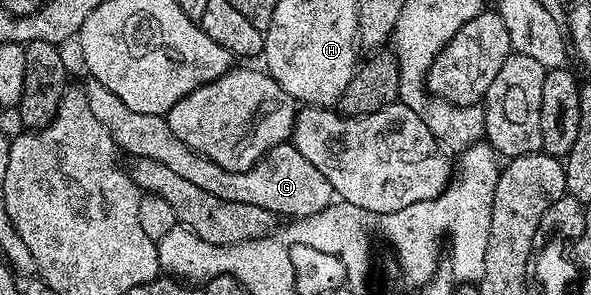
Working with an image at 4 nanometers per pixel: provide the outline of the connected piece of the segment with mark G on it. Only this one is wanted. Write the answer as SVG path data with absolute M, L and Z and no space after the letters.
M89 81L87 85L90 112L94 112L94 117L102 123L106 132L110 132L123 153L125 150L135 159L158 160L158 164L166 164L166 168L172 169L177 176L192 181L205 192L214 192L214 196L222 200L230 200L234 204L254 204L284 220L309 218L325 210L334 201L330 180L326 180L326 176L322 176L322 172L318 172L318 168L314 168L314 164L310 164L310 160L306 160L306 156L302 156L302 152L298 152L291 141L270 148L248 170L227 170L182 144L182 140L178 140L178 136L170 132L165 115L134 112L134 108L126 108L126 104L122 104L122 100L118 100L118 96L110 92L110 88L93 81Z

